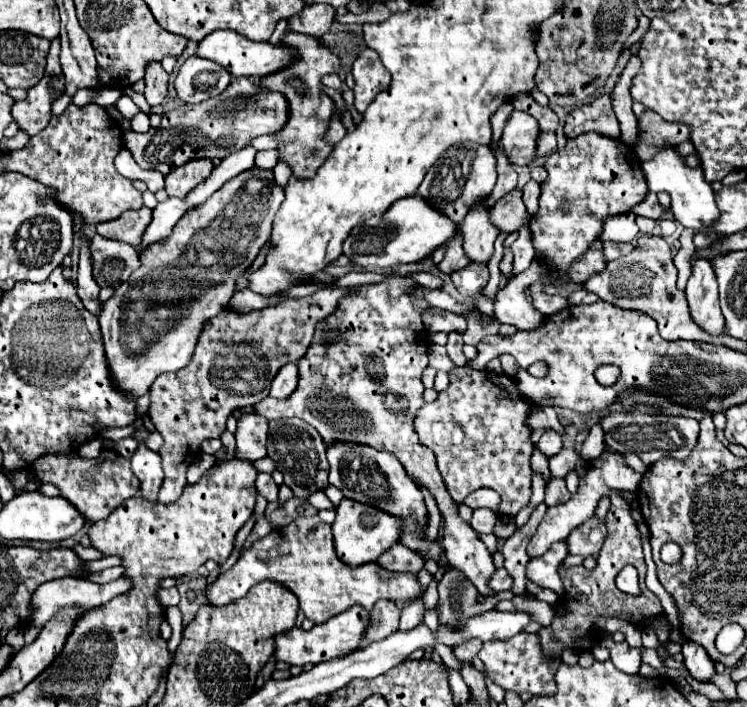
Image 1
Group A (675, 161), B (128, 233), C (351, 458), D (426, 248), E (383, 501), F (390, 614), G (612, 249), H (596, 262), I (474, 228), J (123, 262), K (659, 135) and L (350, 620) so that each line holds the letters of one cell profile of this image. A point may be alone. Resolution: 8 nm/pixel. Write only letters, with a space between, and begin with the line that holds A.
A
B
C E
D
F
G
H
I
J
K
L

